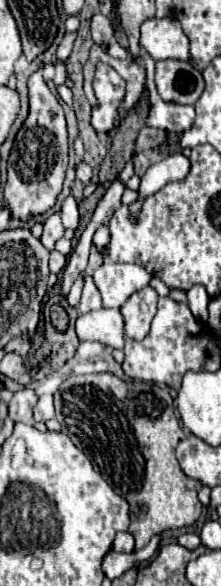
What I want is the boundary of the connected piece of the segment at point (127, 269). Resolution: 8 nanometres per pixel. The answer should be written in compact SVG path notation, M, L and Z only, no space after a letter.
M105 260L93 274L105 308L121 308L127 298L145 288L149 280L151 276L139 264L119 264L111 260Z

